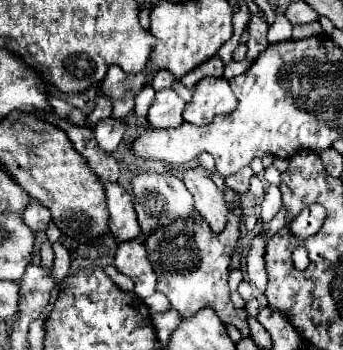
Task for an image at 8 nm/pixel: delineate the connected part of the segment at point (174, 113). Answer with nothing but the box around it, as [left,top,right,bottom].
[148,89,184,129]

